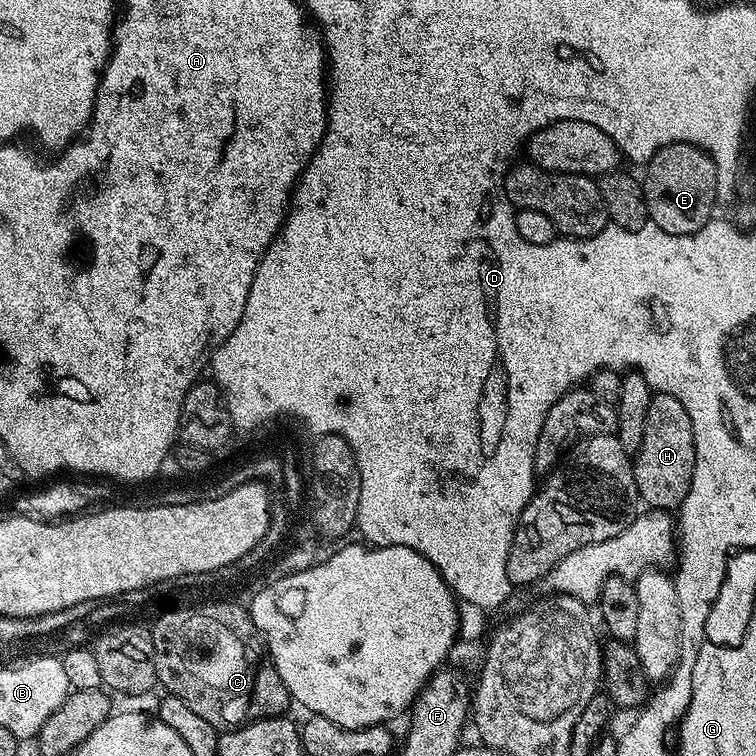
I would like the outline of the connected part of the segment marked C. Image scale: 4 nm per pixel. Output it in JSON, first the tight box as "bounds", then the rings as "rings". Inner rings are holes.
{"bounds":[150,602,290,730],"rings":[[[209,602],[207,604],[202,604],[202,609],[197,612],[178,612],[176,615],[170,615],[165,617],[156,616],[154,622],[156,625],[151,625],[150,631],[152,634],[152,649],[154,649],[154,666],[156,667],[156,679],[158,681],[159,687],[165,693],[171,694],[173,696],[177,696],[178,698],[182,698],[182,702],[186,702],[186,706],[190,706],[190,710],[194,710],[194,714],[199,714],[201,718],[206,718],[206,722],[210,722],[210,726],[214,726],[217,730],[233,730],[238,727],[241,727],[246,724],[252,723],[253,720],[262,720],[265,716],[279,716],[281,714],[287,713],[289,710],[288,704],[290,705],[290,697],[288,695],[288,691],[286,690],[286,686],[282,682],[282,678],[278,678],[278,674],[276,673],[276,668],[272,665],[271,660],[268,658],[268,653],[266,651],[265,645],[262,643],[261,637],[258,635],[256,631],[256,627],[254,626],[254,622],[252,621],[252,617],[250,615],[249,609],[245,607],[243,603],[240,602]]]}

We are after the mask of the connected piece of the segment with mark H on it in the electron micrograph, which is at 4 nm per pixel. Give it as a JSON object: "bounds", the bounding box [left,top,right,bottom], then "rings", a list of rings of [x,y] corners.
{"bounds":[632,392,696,510],"rings":[[[665,392],[653,395],[648,413],[646,414],[646,426],[642,434],[642,446],[634,454],[632,460],[632,473],[636,483],[636,495],[641,501],[644,500],[649,509],[652,510],[676,510],[680,503],[686,498],[686,494],[692,485],[692,475],[696,469],[696,443],[694,442],[694,430],[690,422],[690,414],[686,414],[686,406],[678,402]]]}

